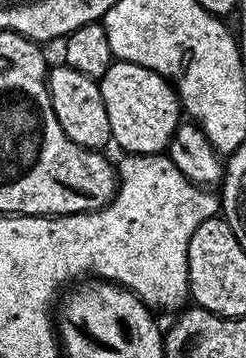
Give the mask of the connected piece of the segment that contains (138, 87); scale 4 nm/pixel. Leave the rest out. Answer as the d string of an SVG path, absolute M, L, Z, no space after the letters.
M114 59L99 83L103 106L107 106L107 122L111 122L112 143L125 148L121 150L126 153L139 156L164 153L183 120L183 109L176 88L155 70L119 59Z

